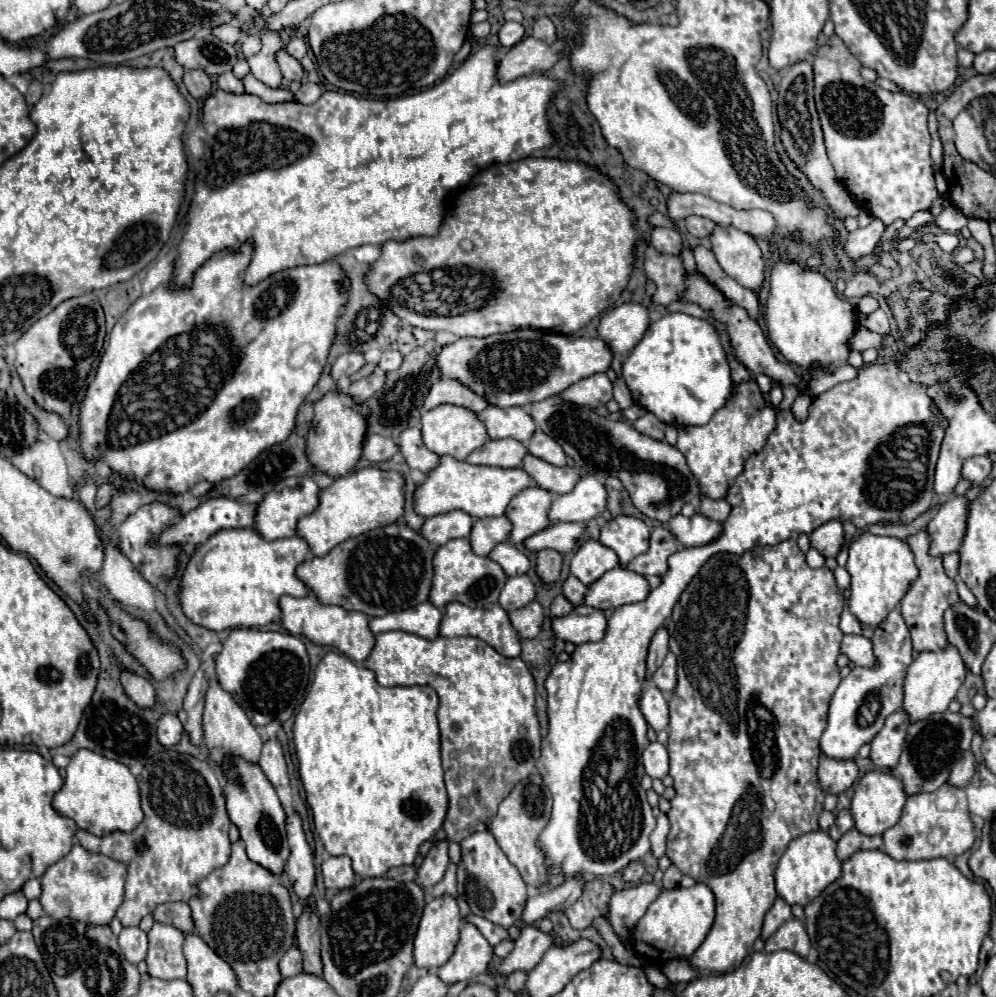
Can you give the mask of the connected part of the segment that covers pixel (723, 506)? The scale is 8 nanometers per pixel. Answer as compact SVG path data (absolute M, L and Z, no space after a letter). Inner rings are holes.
M700 496L698 514L706 516L706 518L712 518L716 522L722 522L730 514L730 504L726 500L712 500L708 496Z

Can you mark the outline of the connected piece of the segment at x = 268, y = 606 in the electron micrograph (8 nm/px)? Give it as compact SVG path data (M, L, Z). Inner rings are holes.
M238 528L238 530L218 530L208 542L198 546L194 554L190 556L186 570L182 574L178 598L182 612L186 614L188 620L192 620L198 626L204 626L214 632L222 632L226 628L256 628L264 626L270 622L280 620L280 608L278 608L278 598L288 594L294 598L308 596L308 588L296 578L294 570L300 562L308 558L310 550L306 542L298 536L292 538L280 538L280 540L264 540L256 534L252 528Z

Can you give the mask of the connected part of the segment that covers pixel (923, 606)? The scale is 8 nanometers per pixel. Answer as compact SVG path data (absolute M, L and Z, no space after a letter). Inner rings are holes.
M926 530L906 538L908 546L912 548L912 554L914 554L914 562L920 570L918 578L912 582L910 590L906 592L906 596L902 598L900 602L900 612L906 620L906 626L910 630L910 636L912 636L912 644L914 644L914 650L916 652L924 652L924 650L944 650L946 644L946 634L944 634L944 612L948 606L960 602L960 596L956 592L956 584L954 580L950 580L946 574L944 574L944 568L942 568L942 560L940 558L932 558L928 554L928 534Z

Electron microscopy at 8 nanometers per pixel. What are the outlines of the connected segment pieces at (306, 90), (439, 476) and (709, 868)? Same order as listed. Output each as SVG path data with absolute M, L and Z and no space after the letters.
M304 82L304 84L296 90L294 100L300 102L300 104L314 104L314 102L320 98L320 94L322 94L322 88L320 88L318 84L314 84L314 82Z
M440 456L438 466L430 470L426 474L426 480L414 490L414 512L424 518L452 510L462 510L466 514L472 514L472 518L502 516L510 498L528 488L530 482L530 476L522 468L504 470L492 466L472 466L450 456Z
M784 540L776 546L760 546L748 550L740 556L736 554L716 554L712 556L702 570L694 576L688 588L682 592L680 600L674 606L674 612L668 620L670 632L670 650L678 658L678 682L674 694L668 700L670 706L670 738L668 738L668 754L670 754L670 776L674 778L676 796L670 800L672 808L668 812L670 834L666 842L666 856L674 866L686 876L692 876L696 882L706 884L716 896L716 920L712 930L708 932L702 946L690 958L690 964L698 970L712 972L728 972L736 968L744 956L752 950L756 938L760 938L764 914L776 900L774 890L774 870L784 854L790 840L816 832L818 816L824 810L824 790L820 790L818 782L818 758L820 758L820 734L824 734L824 718L828 718L828 702L840 684L840 670L836 666L836 658L840 654L840 614L844 606L842 590L834 578L834 572L826 566L814 570L806 564L804 554L798 550L796 540Z

